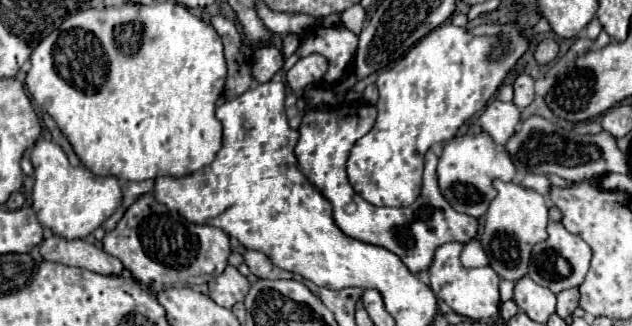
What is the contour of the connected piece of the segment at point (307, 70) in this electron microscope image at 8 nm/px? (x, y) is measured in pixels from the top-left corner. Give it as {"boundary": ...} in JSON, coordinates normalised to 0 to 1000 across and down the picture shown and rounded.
{"boundary":[[[489,166],[454,221],[454,258],[460,276],[479,276],[483,264],[505,252],[517,221],[517,184],[508,166]]]}

